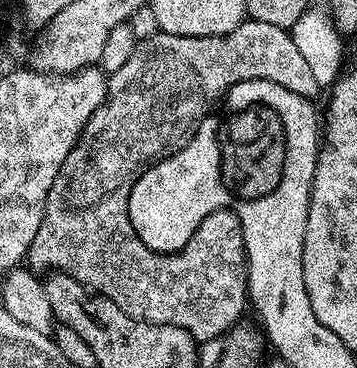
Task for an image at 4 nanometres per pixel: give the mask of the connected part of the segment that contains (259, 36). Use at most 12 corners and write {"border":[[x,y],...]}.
{"border":[[283,26],[139,39],[70,148],[28,249],[126,316],[223,338],[244,238],[130,224],[141,174],[230,87],[322,90]]}

